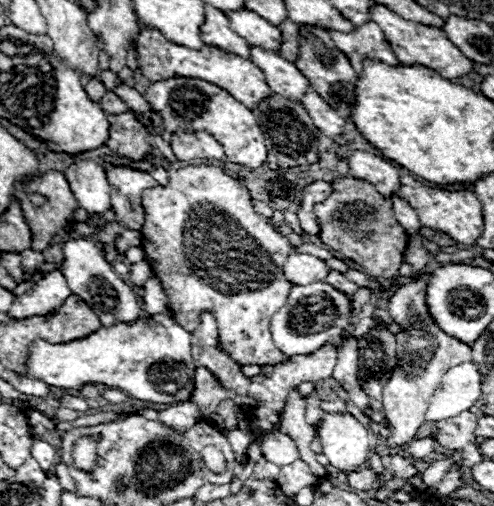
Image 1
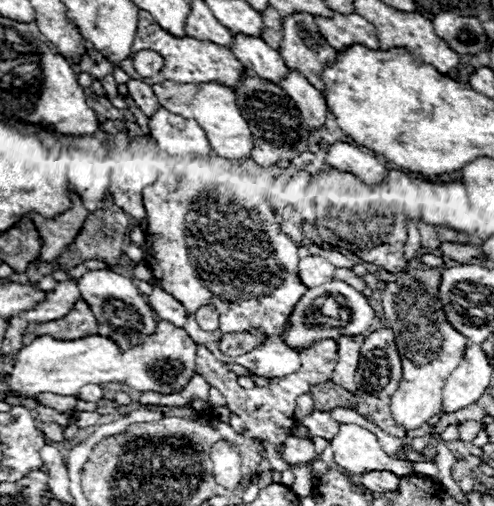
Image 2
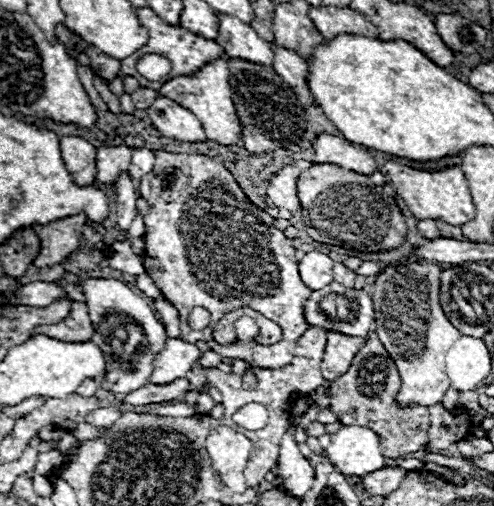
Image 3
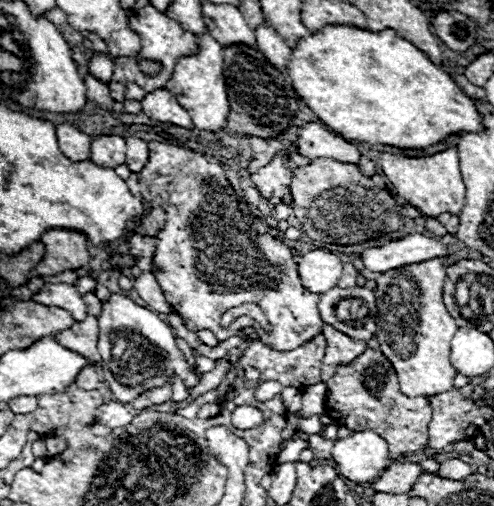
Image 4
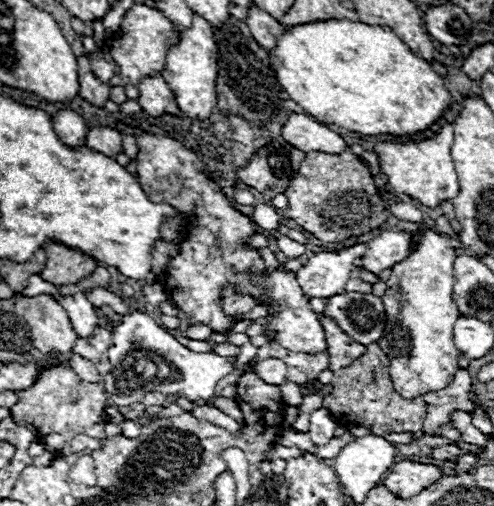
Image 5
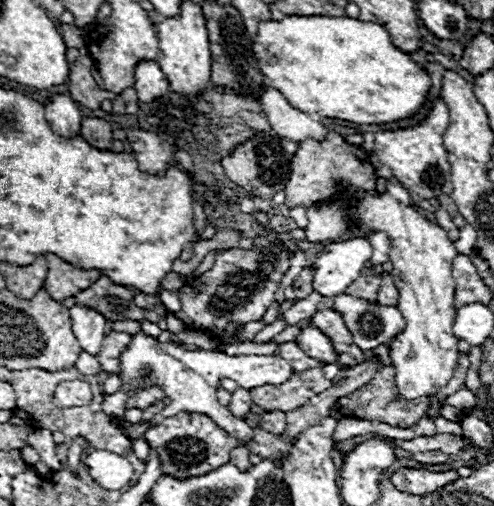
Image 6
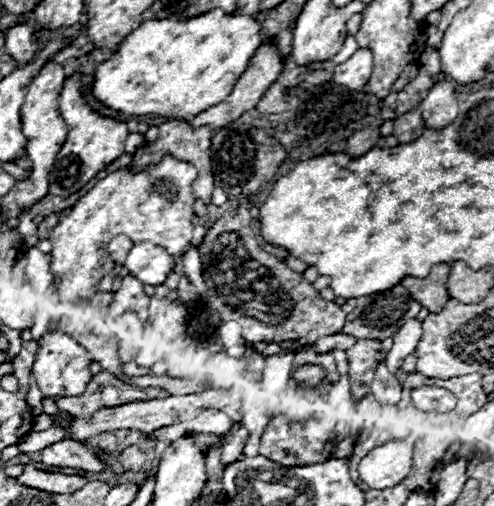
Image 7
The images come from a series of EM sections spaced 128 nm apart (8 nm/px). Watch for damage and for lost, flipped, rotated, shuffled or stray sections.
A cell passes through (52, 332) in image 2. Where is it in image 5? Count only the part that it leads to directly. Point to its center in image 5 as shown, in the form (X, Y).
(96, 349)

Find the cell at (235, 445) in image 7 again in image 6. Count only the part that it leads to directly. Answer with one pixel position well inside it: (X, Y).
(190, 378)

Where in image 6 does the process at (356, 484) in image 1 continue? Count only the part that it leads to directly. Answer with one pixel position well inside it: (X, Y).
(416, 482)

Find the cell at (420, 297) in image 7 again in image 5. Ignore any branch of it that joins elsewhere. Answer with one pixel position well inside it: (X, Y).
(66, 266)

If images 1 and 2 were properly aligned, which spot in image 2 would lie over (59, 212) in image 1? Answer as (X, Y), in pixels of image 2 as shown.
(64, 213)

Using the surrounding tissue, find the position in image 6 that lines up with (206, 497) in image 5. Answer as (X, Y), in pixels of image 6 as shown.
(206, 497)

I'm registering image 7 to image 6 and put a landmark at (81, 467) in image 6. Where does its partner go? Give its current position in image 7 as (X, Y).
(407, 465)

